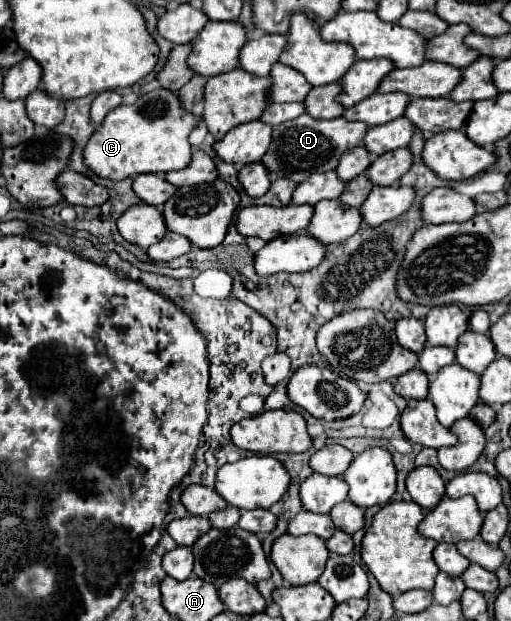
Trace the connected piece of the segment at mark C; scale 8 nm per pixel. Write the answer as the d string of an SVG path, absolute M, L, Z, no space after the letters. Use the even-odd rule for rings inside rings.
M158 89L140 95L134 105L120 105L106 115L102 127L90 137L84 149L84 161L96 175L112 181L132 179L142 173L164 175L168 171L178 171L192 161L188 137L198 121L202 121L198 115L184 111L174 91Z

